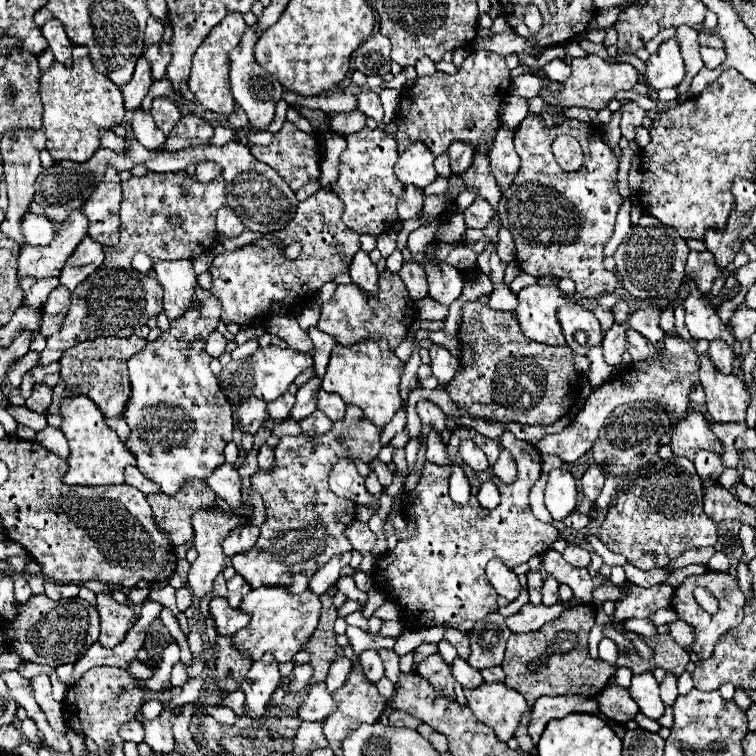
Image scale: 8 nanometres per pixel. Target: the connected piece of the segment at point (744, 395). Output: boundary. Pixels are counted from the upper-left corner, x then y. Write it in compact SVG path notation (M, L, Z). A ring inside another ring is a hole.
M702 354L700 362L700 382L706 392L706 408L714 422L744 422L746 410L752 402L748 384L740 376L720 376L708 364L706 354Z

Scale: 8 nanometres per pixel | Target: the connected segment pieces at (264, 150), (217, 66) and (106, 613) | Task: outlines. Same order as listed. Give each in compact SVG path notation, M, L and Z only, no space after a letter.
M288 120L280 128L280 132L274 134L274 140L268 146L252 144L250 150L260 162L274 168L294 192L298 192L304 184L308 184L312 178L318 178L318 174L320 174L320 144L318 144L318 140L314 136L298 130Z
M240 12L228 14L220 24L216 24L210 30L210 34L204 38L202 46L196 50L196 54L192 58L192 72L188 78L188 88L196 96L198 104L202 104L204 108L208 108L216 114L230 116L234 110L234 100L232 100L232 92L230 92L230 84L228 84L228 52L240 44L244 28L246 28L246 24L244 24L244 18Z
M100 592L98 596L98 616L100 616L100 638L98 642L104 648L114 648L124 640L128 628L136 622L130 606L118 604L110 592Z

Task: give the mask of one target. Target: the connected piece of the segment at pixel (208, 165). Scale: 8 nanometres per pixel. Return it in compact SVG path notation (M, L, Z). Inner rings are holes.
M202 162L198 168L196 168L196 178L200 180L200 182L210 182L210 180L214 180L216 176L220 176L222 174L222 168L218 166L218 164L214 164L214 162Z

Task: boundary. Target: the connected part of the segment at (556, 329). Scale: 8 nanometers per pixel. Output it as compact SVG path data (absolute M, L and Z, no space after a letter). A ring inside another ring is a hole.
M532 284L518 292L518 306L512 310L512 314L516 316L520 330L528 340L550 346L564 346L564 336L556 320L556 308L560 308L560 304L574 302L578 300L562 296L556 284Z

